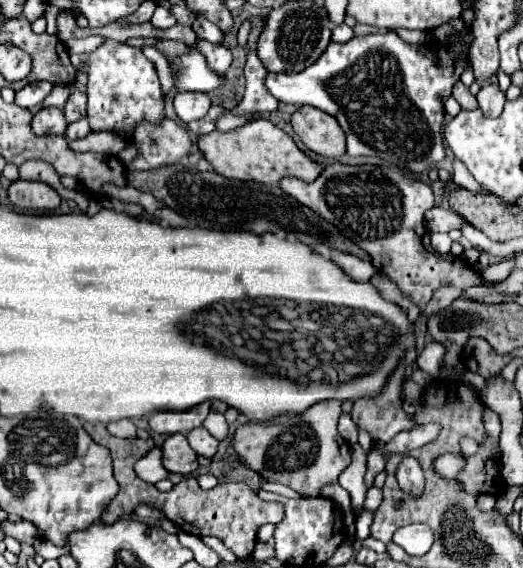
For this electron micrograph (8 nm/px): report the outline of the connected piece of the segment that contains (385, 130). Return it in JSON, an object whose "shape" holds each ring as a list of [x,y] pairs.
{"shape":[[[454,18],[448,24],[452,26],[452,34],[446,40],[442,40],[436,50],[426,48],[422,44],[408,44],[396,32],[354,36],[350,42],[344,44],[330,42],[326,52],[320,56],[320,60],[310,68],[306,68],[304,72],[268,74],[266,88],[280,102],[296,104],[296,106],[308,104],[334,116],[342,126],[342,130],[346,132],[348,138],[346,146],[350,156],[378,156],[402,168],[404,172],[408,170],[410,174],[426,174],[430,168],[434,168],[438,162],[446,158],[444,140],[442,140],[444,92],[448,100],[452,86],[458,82],[460,74],[472,66],[470,48],[464,40],[460,40],[462,30],[466,28],[464,20]]]}

